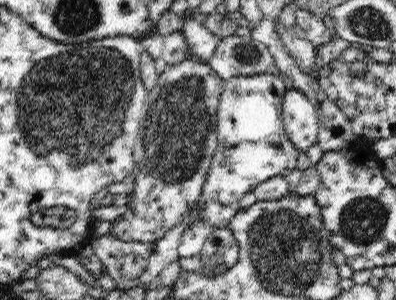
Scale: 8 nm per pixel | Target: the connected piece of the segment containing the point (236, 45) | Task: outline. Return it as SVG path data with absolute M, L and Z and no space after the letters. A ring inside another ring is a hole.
M235 34L223 38L216 47L215 53L206 62L215 72L215 75L225 81L237 76L271 72L271 67L273 67L274 64L269 50L261 42L255 42L251 35L246 38L241 38Z

